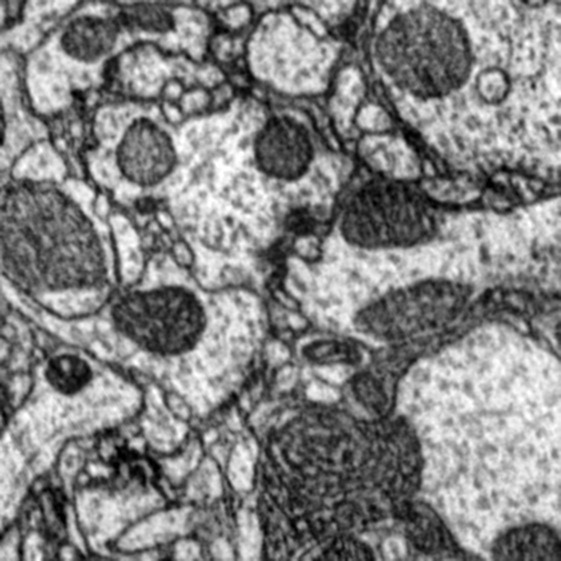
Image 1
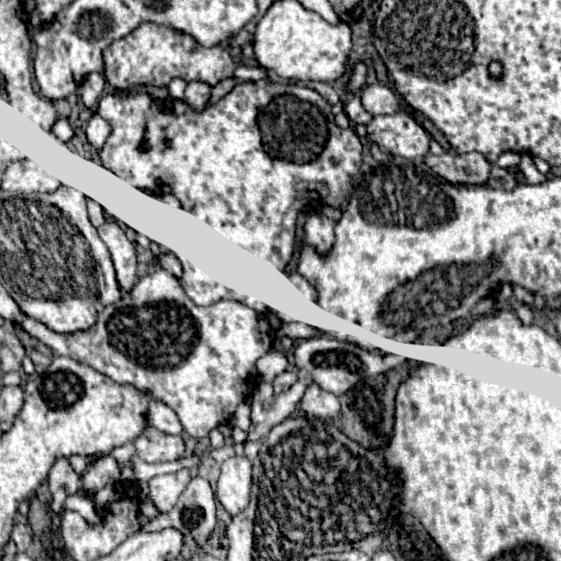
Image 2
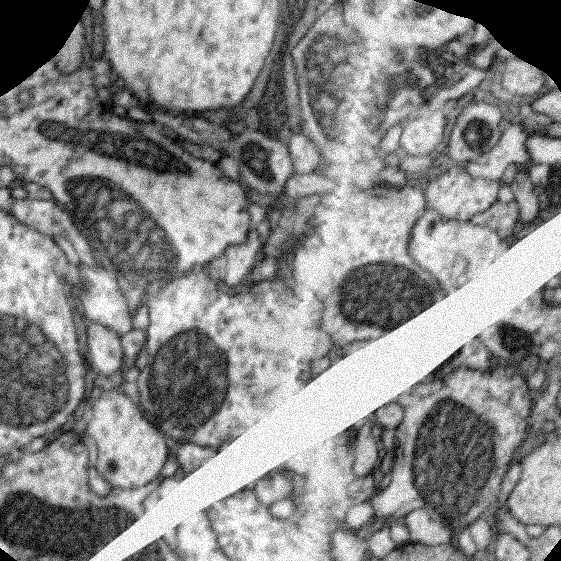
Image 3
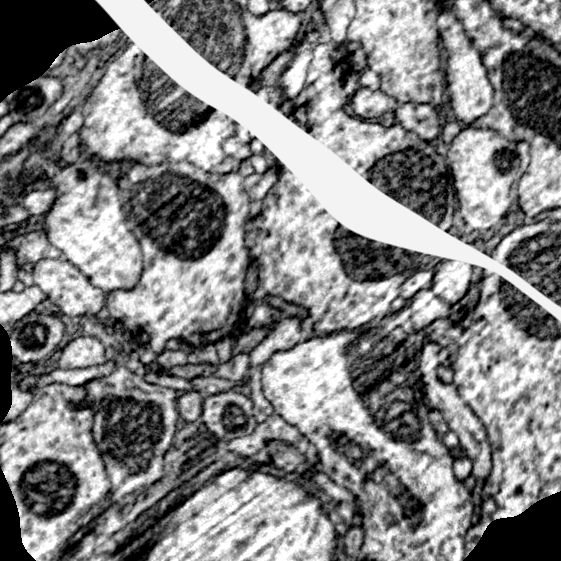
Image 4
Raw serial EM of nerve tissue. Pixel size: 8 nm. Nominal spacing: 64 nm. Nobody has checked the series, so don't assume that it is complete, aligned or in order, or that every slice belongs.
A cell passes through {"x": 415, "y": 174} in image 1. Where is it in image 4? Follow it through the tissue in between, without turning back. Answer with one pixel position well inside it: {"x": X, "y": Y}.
{"x": 427, "y": 310}

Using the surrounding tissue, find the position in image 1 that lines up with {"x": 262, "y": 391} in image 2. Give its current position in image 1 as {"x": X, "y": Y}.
{"x": 268, "y": 380}

